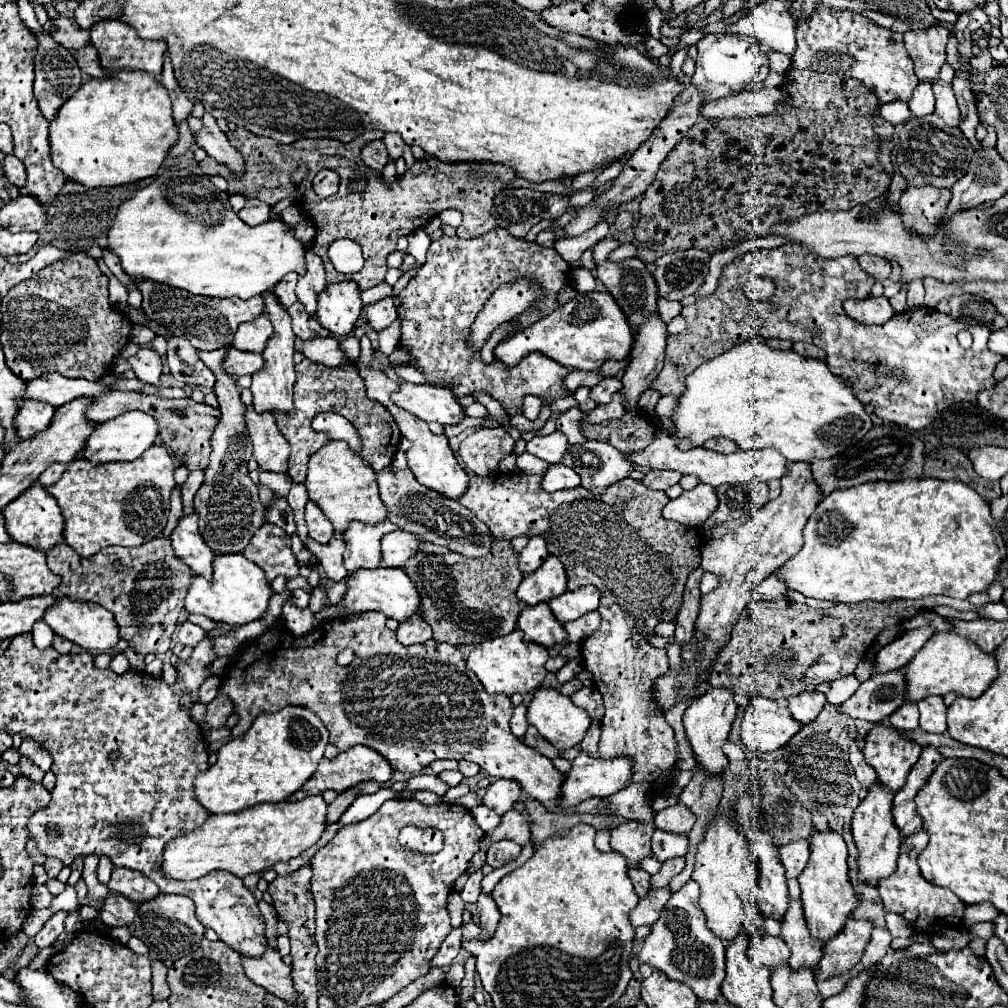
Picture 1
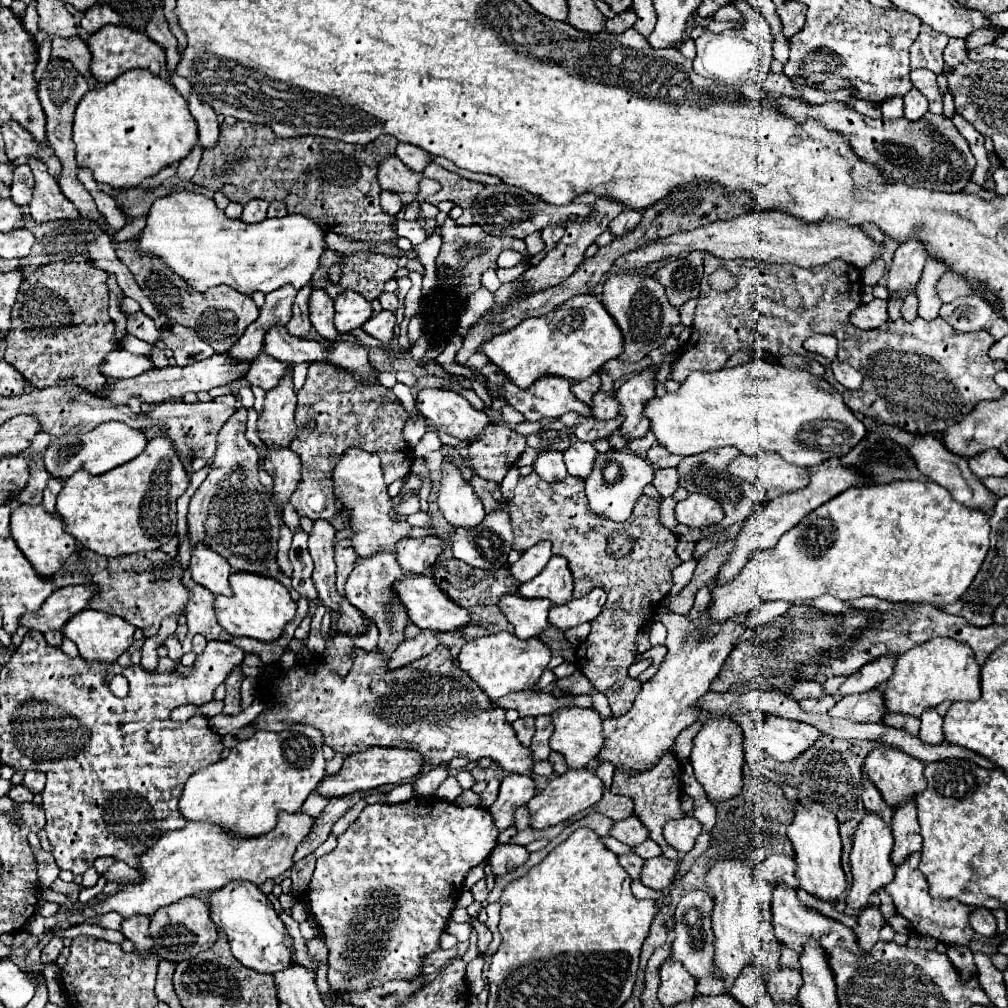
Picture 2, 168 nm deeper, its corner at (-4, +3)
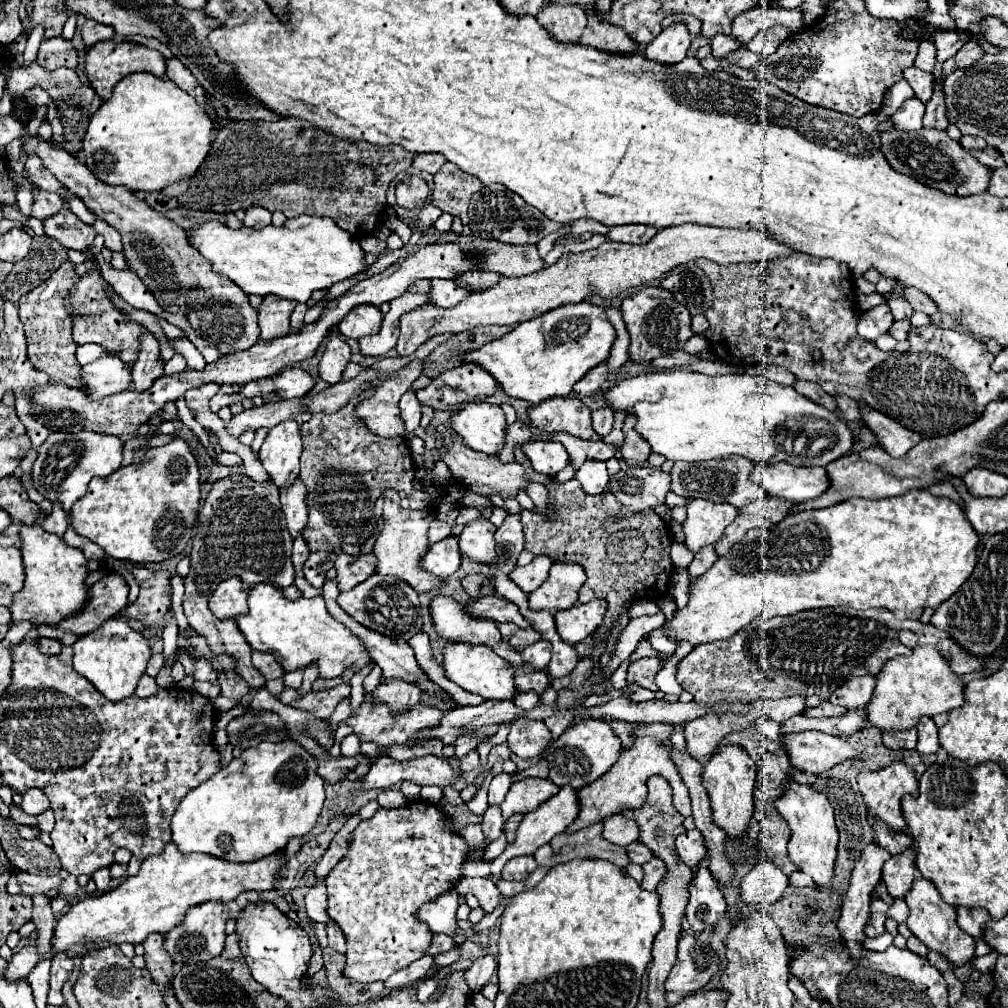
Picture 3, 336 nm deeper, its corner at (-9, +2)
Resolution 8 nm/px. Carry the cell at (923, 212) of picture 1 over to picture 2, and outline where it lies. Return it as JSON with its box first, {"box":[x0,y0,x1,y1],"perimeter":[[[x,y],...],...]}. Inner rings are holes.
{"box":[887,238,927,294],"perimeter":[[[909,238],[903,242],[893,258],[893,266],[889,270],[887,288],[891,294],[903,294],[909,288],[915,288],[919,282],[919,276],[923,272],[923,264],[927,258],[927,250],[923,248],[921,240]]]}

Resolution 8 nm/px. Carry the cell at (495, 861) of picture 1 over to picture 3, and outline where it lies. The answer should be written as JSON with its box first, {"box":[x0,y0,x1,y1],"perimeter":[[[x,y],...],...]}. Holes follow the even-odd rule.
{"box":[502,855,536,881],"perimeter":[[[532,855],[514,857],[514,859],[508,861],[508,865],[504,865],[504,869],[502,869],[502,879],[522,881],[522,879],[526,879],[534,869],[536,869],[536,861],[534,861]]]}

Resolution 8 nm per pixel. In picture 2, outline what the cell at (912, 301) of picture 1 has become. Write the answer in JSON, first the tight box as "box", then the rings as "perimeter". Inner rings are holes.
{"box":[903,294,917,320],"perimeter":[[[911,294],[905,298],[905,304],[903,304],[903,318],[905,320],[915,320],[917,318],[917,296]]]}

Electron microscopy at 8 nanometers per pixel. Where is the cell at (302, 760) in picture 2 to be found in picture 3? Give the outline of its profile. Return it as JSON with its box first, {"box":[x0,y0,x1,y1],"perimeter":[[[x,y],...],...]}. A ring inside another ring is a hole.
{"box":[172,739,324,863],"perimeter":[[[288,739],[288,741],[282,741],[282,743],[260,743],[258,747],[250,747],[246,749],[238,759],[232,759],[228,767],[220,769],[212,779],[208,779],[204,785],[192,789],[184,799],[182,803],[178,805],[178,811],[174,813],[172,817],[172,841],[176,843],[176,847],[182,851],[182,853],[208,853],[212,857],[220,857],[224,861],[232,861],[232,863],[252,863],[252,861],[258,861],[262,857],[268,857],[268,855],[274,855],[278,851],[284,851],[288,841],[292,837],[304,837],[312,831],[312,827],[316,825],[318,817],[320,817],[320,811],[322,811],[322,805],[324,805],[324,781],[322,777],[316,775],[316,761],[314,757],[302,747],[298,745],[296,741]]]}

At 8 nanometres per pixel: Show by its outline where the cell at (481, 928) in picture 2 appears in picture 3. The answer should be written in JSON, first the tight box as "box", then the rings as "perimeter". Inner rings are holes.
{"box":[464,953,496,991],"perimeter":[[[486,953],[478,957],[468,971],[464,971],[464,979],[472,991],[480,991],[494,973],[496,973],[496,959],[494,955]]]}

